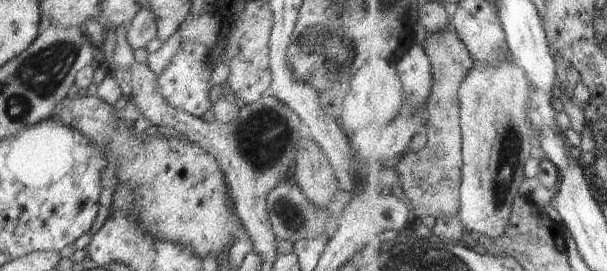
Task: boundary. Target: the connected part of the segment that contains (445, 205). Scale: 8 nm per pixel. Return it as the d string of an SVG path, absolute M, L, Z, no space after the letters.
M454 22L442 32L436 32L434 36L428 35L424 42L428 56L432 58L435 85L432 96L429 98L426 109L428 111L428 142L427 146L418 154L406 156L396 170L401 176L400 187L403 194L412 202L412 221L420 222L425 216L432 216L437 221L450 218L454 220L456 214L460 214L462 206L462 183L464 176L464 158L462 156L462 144L464 134L460 126L460 94L458 90L470 76L470 72L476 68L475 58L470 52L469 45L458 34L458 28Z

